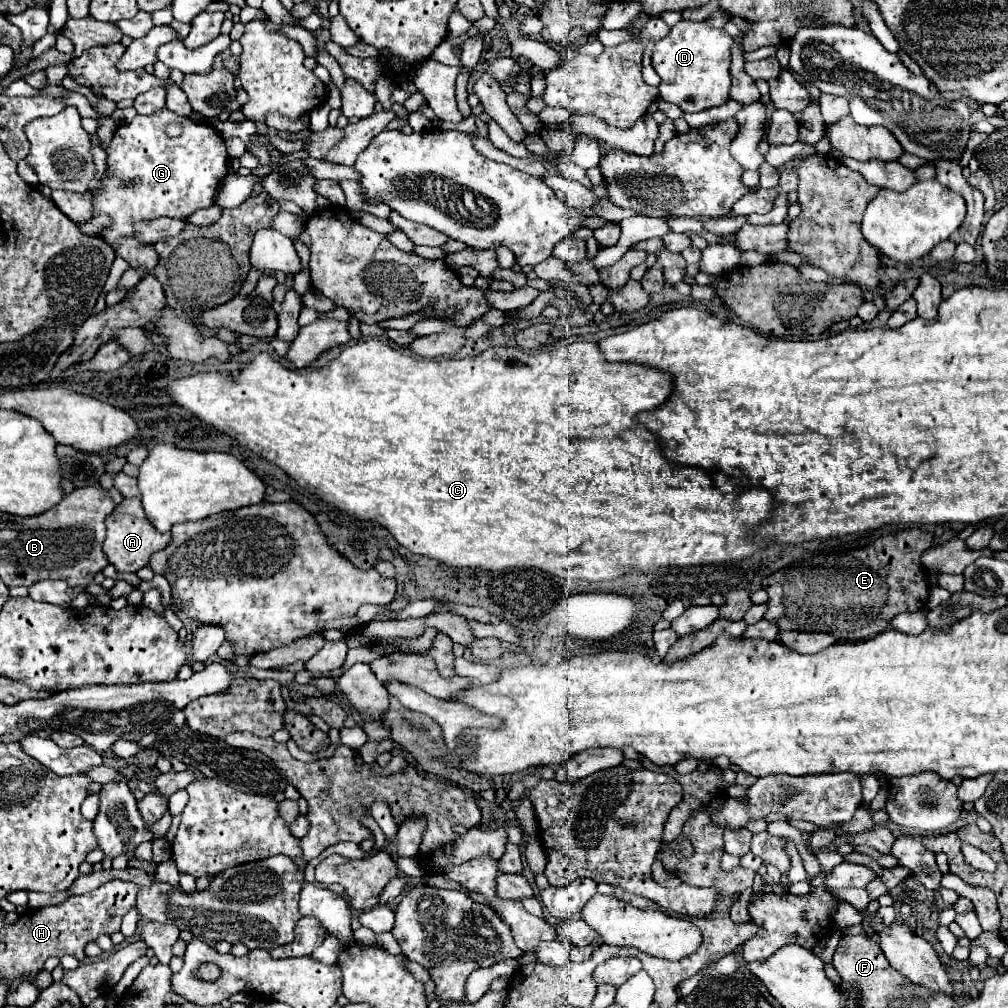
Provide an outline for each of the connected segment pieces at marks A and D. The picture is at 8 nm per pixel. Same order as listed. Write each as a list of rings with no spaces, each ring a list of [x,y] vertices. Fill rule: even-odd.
[[[125,498],[105,520],[107,536],[103,542],[103,552],[107,560],[115,566],[117,572],[137,572],[139,568],[149,564],[151,554],[163,550],[171,542],[171,534],[157,532],[149,520],[145,518],[145,512],[141,508],[139,498]]]
[[[681,20],[675,24],[671,32],[655,44],[651,56],[653,68],[661,76],[659,96],[677,104],[683,112],[701,112],[721,106],[725,100],[729,100],[731,48],[733,36],[729,36],[723,28],[711,26],[707,20]]]

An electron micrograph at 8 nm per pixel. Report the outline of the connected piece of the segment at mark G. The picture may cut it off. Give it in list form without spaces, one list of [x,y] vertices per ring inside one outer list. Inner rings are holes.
[[[163,108],[149,116],[135,116],[129,124],[123,124],[115,130],[111,144],[105,148],[107,152],[107,176],[101,180],[101,188],[93,190],[93,216],[107,214],[111,224],[103,228],[103,240],[115,248],[115,244],[123,238],[135,238],[133,224],[141,220],[153,220],[159,216],[169,218],[189,218],[201,208],[209,208],[215,204],[215,192],[219,182],[225,178],[229,170],[229,156],[225,150],[223,138],[213,130],[213,126],[195,122],[185,116],[177,116],[175,112]],[[171,122],[179,122],[181,136],[167,136],[165,128]]]

